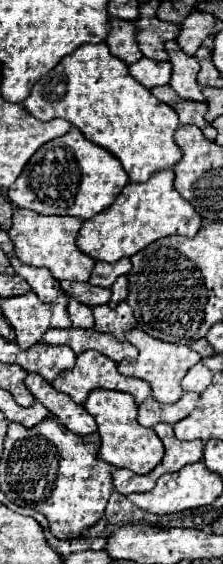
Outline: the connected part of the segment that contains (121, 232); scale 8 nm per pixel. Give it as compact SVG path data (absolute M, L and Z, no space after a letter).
M159 170L155 176L151 176L151 180L143 184L137 182L127 184L107 210L83 222L77 236L79 250L89 254L95 260L115 262L123 256L137 254L151 242L165 236L179 234L179 236L193 238L201 228L201 216L175 190L173 180L175 180L173 170Z

